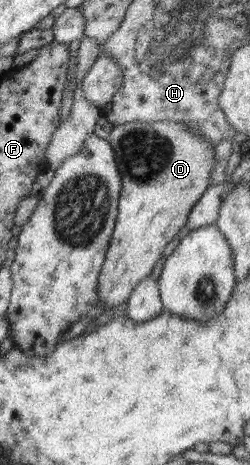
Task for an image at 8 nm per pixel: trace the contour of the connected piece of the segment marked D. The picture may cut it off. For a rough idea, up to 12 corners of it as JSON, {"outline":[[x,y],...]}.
{"outline":[[115,126],[123,179],[94,314],[127,302],[210,186],[214,145]]}

